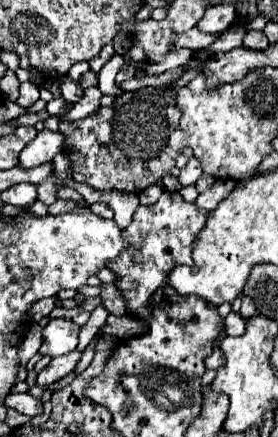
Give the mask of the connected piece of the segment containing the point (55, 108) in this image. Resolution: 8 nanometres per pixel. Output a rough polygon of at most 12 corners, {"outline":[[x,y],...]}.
{"outline":[[63,98],[53,99],[46,110],[53,116],[64,115],[70,109]]}

